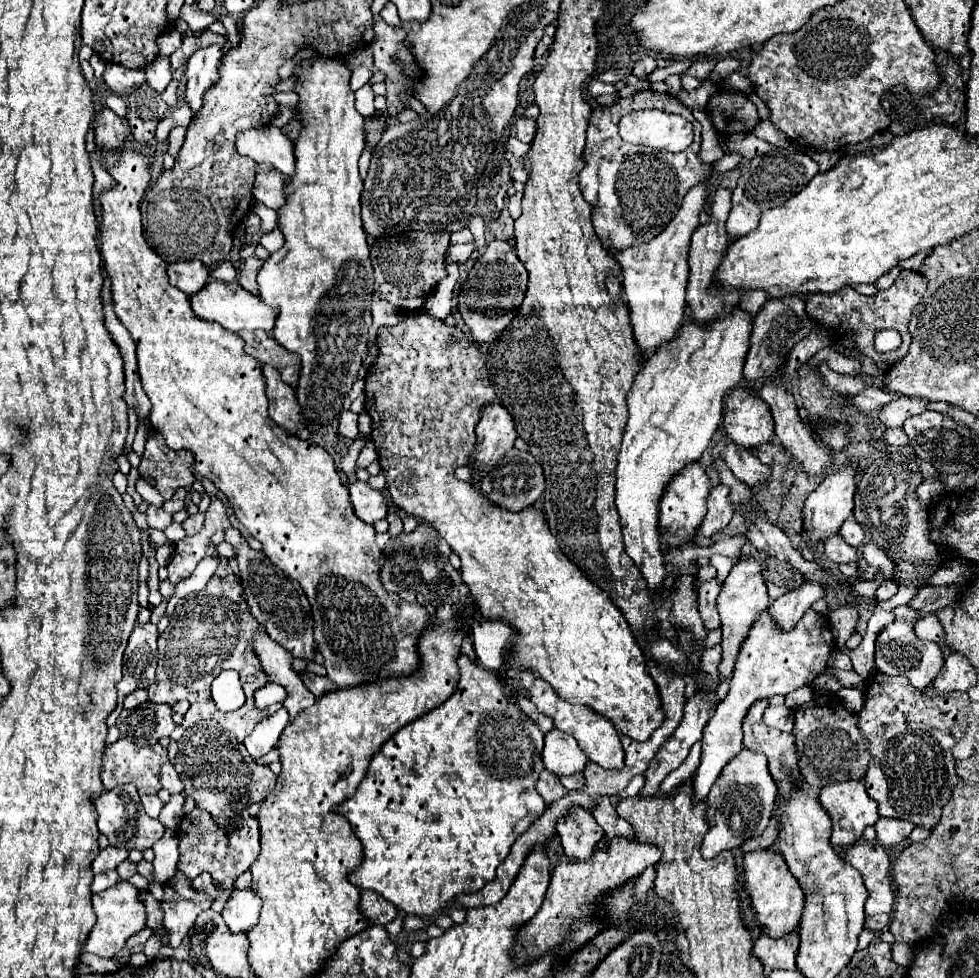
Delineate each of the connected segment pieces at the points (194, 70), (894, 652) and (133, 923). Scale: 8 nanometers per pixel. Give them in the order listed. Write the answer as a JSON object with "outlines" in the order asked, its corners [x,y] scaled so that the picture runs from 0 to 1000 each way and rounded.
{"outlines":[[[[223,45],[204,49],[196,55],[196,59],[192,61],[192,72],[190,72],[190,92],[186,98],[186,104],[194,108],[196,112],[196,121],[202,117],[202,112],[206,110],[206,98],[208,94],[221,86],[223,82],[223,70],[225,70],[225,61],[227,61],[227,49]]],[[[913,634],[911,638],[907,638],[899,646],[899,650],[895,654],[895,683],[897,683],[897,687],[907,689],[907,691],[925,691],[930,695],[930,699],[934,699],[934,703],[938,703],[938,706],[946,706],[948,701],[952,701],[952,697],[958,691],[962,681],[964,681],[962,663],[954,656],[940,654],[934,648],[932,634]]],[[[121,902],[116,908],[104,910],[94,916],[96,930],[100,937],[98,947],[94,949],[86,973],[94,973],[102,980],[116,980],[129,965],[129,961],[149,949],[149,928],[143,922],[143,912],[133,902]]]]}

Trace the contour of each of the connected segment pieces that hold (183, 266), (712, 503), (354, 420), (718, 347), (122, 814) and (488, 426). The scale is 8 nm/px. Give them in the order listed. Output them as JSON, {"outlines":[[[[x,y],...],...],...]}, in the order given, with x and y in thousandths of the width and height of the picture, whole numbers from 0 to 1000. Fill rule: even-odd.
{"outlines":[[[[182,266],[178,270],[172,270],[172,286],[176,292],[196,303],[212,288],[212,276],[204,266]]],[[[733,495],[731,499],[727,499],[727,503],[723,507],[723,526],[721,526],[713,546],[727,550],[731,544],[735,544],[744,538],[748,528],[750,528],[750,524],[744,513],[744,499],[740,495]]],[[[351,419],[345,425],[345,446],[351,450],[364,450],[366,448],[366,423]]],[[[752,315],[752,319],[746,323],[733,325],[721,335],[713,335],[709,329],[701,327],[693,344],[682,350],[680,356],[674,356],[674,360],[660,368],[658,376],[648,389],[648,395],[641,401],[644,425],[629,474],[629,519],[633,524],[639,564],[652,579],[654,587],[660,591],[660,597],[666,605],[676,601],[682,587],[672,544],[672,511],[676,511],[676,503],[680,501],[680,495],[684,495],[686,487],[691,487],[695,479],[713,472],[717,462],[725,456],[733,434],[737,431],[740,407],[758,391],[758,374],[766,352],[766,339],[768,325],[756,315]]],[[[137,802],[118,804],[116,808],[106,810],[98,818],[98,828],[100,828],[100,849],[112,859],[114,865],[147,871],[147,869],[155,867],[168,855],[170,847],[161,838],[157,838],[149,830],[145,830],[143,814],[141,814]]],[[[501,413],[492,419],[492,427],[486,436],[486,458],[480,462],[480,479],[486,483],[482,495],[488,495],[492,487],[525,456],[527,450],[525,431],[517,417]]]]}

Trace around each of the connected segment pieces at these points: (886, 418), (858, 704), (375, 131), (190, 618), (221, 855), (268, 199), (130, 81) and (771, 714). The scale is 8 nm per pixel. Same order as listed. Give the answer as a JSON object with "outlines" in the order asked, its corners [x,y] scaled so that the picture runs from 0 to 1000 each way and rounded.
{"outlines":[[[[919,405],[917,409],[905,413],[899,423],[897,423],[897,429],[899,434],[903,434],[905,438],[921,438],[923,429],[946,419],[946,413],[948,409],[944,407],[936,407],[936,405]]],[[[860,703],[860,706],[856,708],[856,712],[858,712],[858,716],[862,718],[862,722],[864,722],[866,726],[870,726],[872,730],[876,730],[876,728],[880,726],[880,720],[883,720],[883,710],[880,710],[880,708],[870,706],[870,703]]],[[[386,119],[386,121],[376,121],[374,125],[374,143],[384,149],[386,147],[386,141],[390,139],[390,133],[396,129],[396,121],[392,119]]],[[[225,579],[215,591],[208,605],[190,609],[180,618],[180,626],[170,646],[161,652],[161,675],[159,697],[151,703],[155,718],[178,720],[182,716],[196,718],[194,734],[206,734],[210,722],[221,722],[215,712],[215,699],[227,685],[241,685],[247,693],[247,706],[251,708],[251,720],[247,722],[247,736],[261,742],[272,728],[259,720],[259,708],[274,697],[268,679],[259,667],[259,646],[264,636],[251,622],[251,607],[247,605],[245,593],[233,579]]],[[[198,828],[186,838],[182,849],[182,859],[184,859],[182,890],[186,890],[192,898],[200,898],[202,894],[212,892],[231,910],[239,908],[239,900],[259,883],[266,871],[264,838],[257,836],[253,828],[249,828],[249,832],[231,847],[221,845],[212,830]]],[[[284,174],[272,176],[272,178],[261,178],[257,198],[259,198],[259,204],[264,204],[280,215],[286,215],[286,211],[292,207],[290,180]]],[[[112,63],[108,65],[104,80],[106,80],[108,88],[121,98],[131,98],[135,92],[145,88],[149,82],[147,72],[131,72],[123,65],[112,65]]],[[[787,722],[780,730],[780,738],[784,742],[791,742],[795,746],[801,746],[801,748],[809,748],[809,742],[811,742],[811,732],[809,732],[809,726],[803,724],[803,722]]]]}

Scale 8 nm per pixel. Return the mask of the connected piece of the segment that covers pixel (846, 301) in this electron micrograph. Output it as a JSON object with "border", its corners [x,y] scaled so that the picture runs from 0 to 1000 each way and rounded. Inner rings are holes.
{"border":[[[921,276],[919,282],[917,282],[917,286],[911,290],[911,294],[901,297],[901,299],[897,299],[893,303],[880,303],[880,301],[872,299],[866,292],[860,294],[860,297],[856,297],[852,303],[827,301],[827,303],[823,303],[823,319],[838,333],[850,337],[852,350],[858,348],[860,342],[868,342],[870,348],[872,348],[872,352],[874,352],[874,356],[883,364],[891,366],[893,370],[899,368],[899,370],[905,370],[905,372],[913,372],[913,370],[917,370],[919,366],[925,364],[925,358],[927,358],[927,354],[932,350],[925,331],[930,327],[930,319],[932,319],[934,311],[938,311],[942,307],[944,299],[946,299],[946,286],[944,286],[944,282],[938,280],[938,278]],[[901,335],[913,335],[913,337],[919,339],[921,352],[915,358],[911,358],[911,360],[897,360],[893,356],[893,339],[895,337],[901,337]]]}

